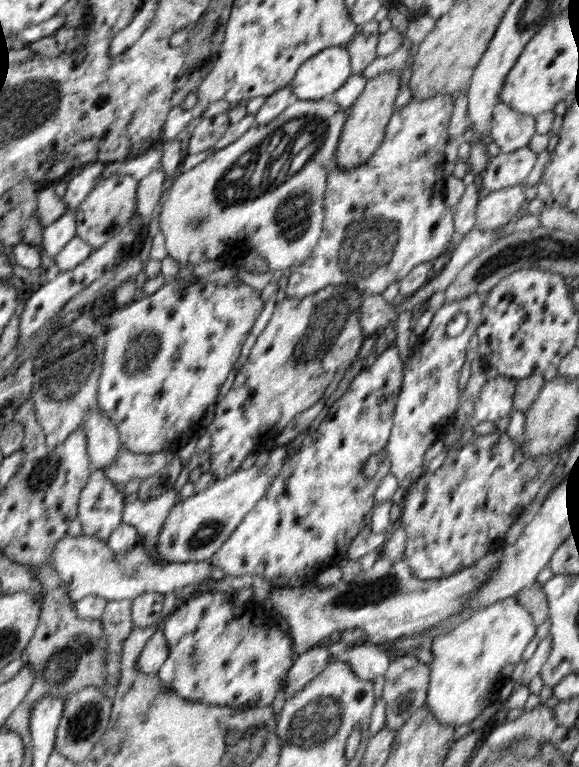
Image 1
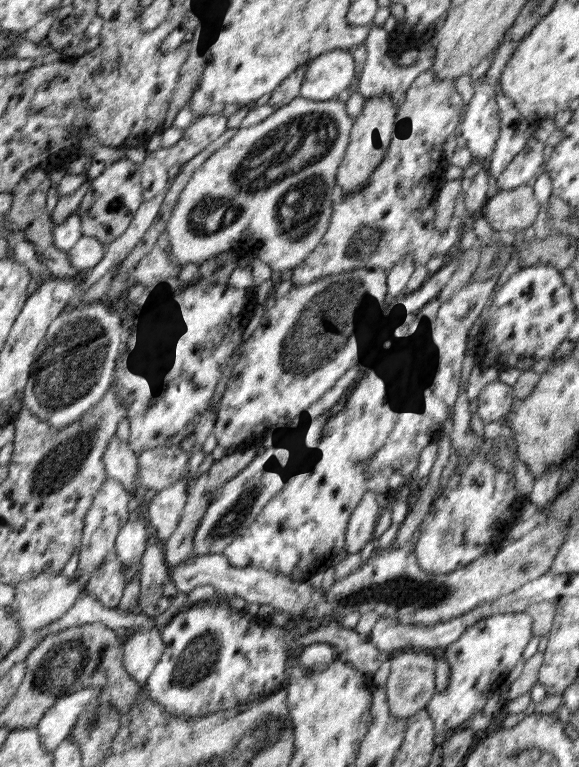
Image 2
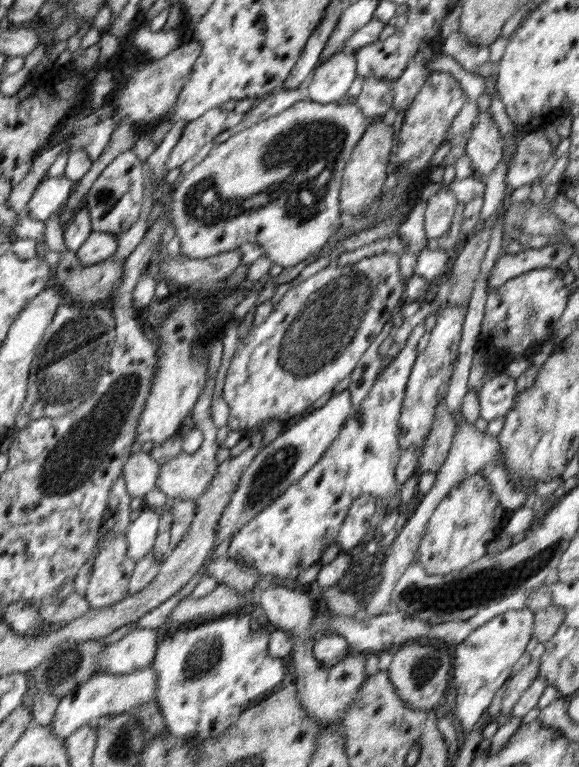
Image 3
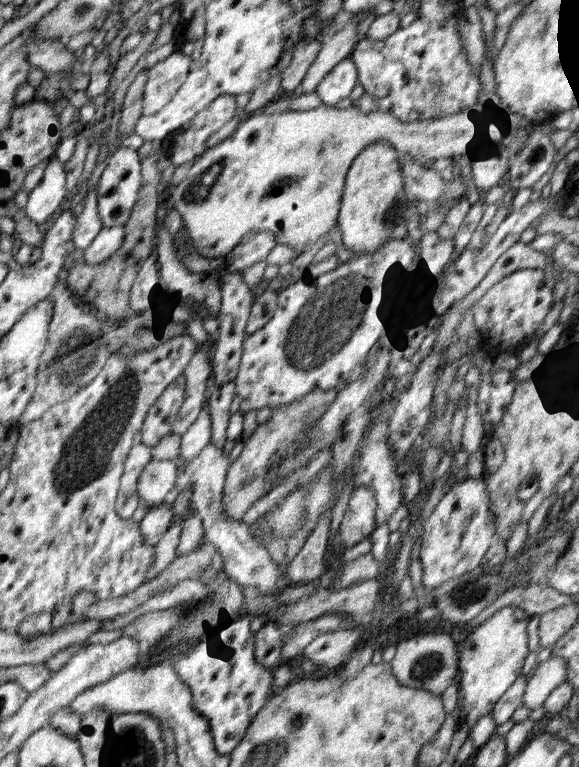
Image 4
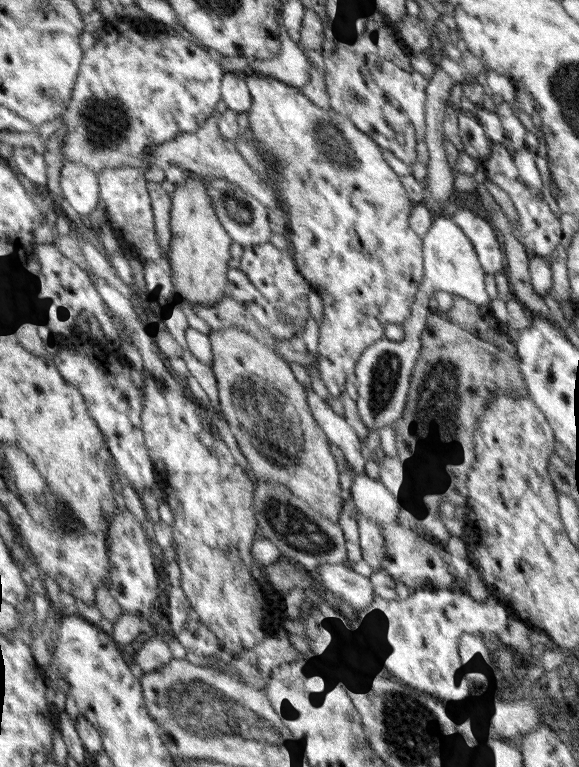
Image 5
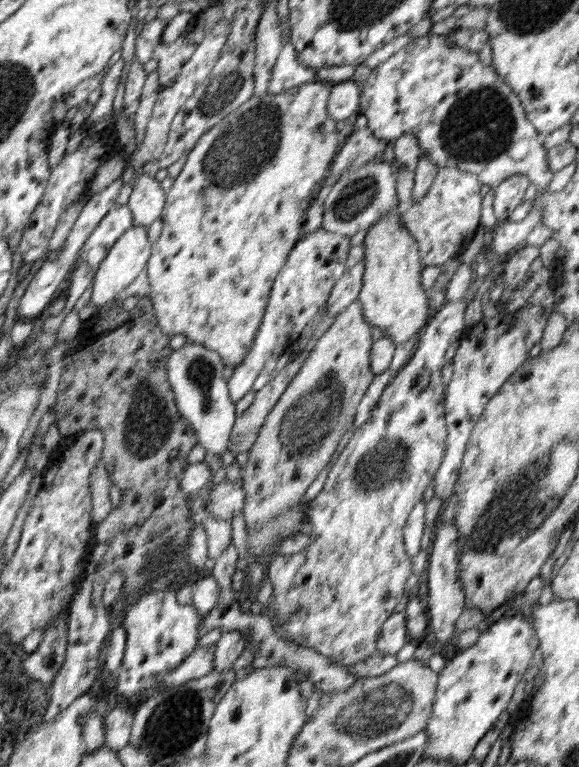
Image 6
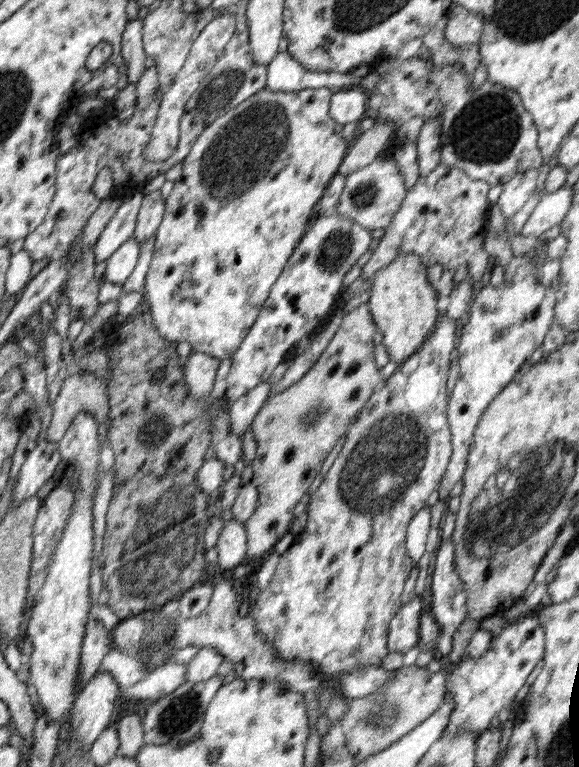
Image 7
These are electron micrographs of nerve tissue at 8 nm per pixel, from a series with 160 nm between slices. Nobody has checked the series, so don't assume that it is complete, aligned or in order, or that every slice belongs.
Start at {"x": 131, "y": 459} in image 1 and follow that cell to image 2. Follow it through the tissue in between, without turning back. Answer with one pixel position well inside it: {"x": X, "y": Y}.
{"x": 157, "y": 469}

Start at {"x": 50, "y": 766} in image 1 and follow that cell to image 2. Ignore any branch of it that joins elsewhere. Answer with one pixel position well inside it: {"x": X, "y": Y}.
{"x": 68, "y": 765}

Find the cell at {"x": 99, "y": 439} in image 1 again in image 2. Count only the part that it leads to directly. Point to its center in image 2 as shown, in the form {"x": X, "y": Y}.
{"x": 120, "y": 461}

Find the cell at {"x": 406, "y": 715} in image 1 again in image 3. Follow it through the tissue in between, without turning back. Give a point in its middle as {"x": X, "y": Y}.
{"x": 419, "y": 674}

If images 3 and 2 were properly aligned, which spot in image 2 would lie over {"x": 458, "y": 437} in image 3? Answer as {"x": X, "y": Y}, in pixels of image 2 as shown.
{"x": 458, "y": 437}

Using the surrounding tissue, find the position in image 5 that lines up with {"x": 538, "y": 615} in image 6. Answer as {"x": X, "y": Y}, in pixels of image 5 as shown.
{"x": 40, "y": 615}

